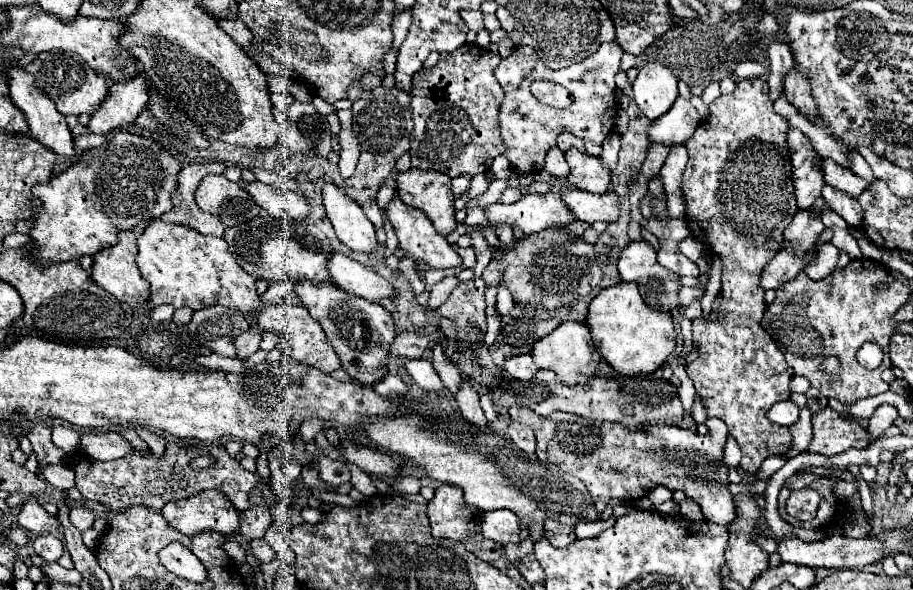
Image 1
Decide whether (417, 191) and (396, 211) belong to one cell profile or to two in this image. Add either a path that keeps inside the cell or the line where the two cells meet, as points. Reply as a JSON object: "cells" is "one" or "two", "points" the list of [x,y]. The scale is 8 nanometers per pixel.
{"cells":"two","points":[[396,195],[407,206],[424,212],[427,215],[427,218],[429,218],[429,220],[433,223],[433,226],[443,236],[446,236]]}

